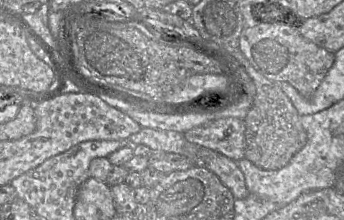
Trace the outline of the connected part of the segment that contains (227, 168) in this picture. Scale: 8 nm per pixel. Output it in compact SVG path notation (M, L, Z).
M199 146L195 165L204 166L216 174L236 199L245 199L249 196L245 177L236 161L217 151Z

